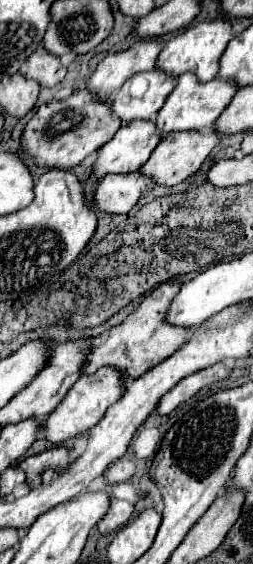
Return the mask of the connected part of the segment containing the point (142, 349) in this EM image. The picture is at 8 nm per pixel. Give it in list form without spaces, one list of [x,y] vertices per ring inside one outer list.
[[[163,283],[163,285],[159,285],[153,293],[149,293],[139,303],[139,307],[131,315],[127,315],[119,325],[109,329],[103,343],[95,341],[89,355],[87,355],[87,359],[85,359],[83,373],[91,375],[99,367],[109,365],[109,367],[115,367],[123,375],[123,381],[129,381],[129,379],[133,381],[133,379],[139,379],[141,375],[145,375],[151,367],[159,365],[163,359],[171,357],[185,343],[185,335],[187,335],[185,329],[171,327],[163,319],[163,317],[167,317],[167,307],[169,307],[167,303],[173,301],[179,287],[181,287],[179,283]]]

